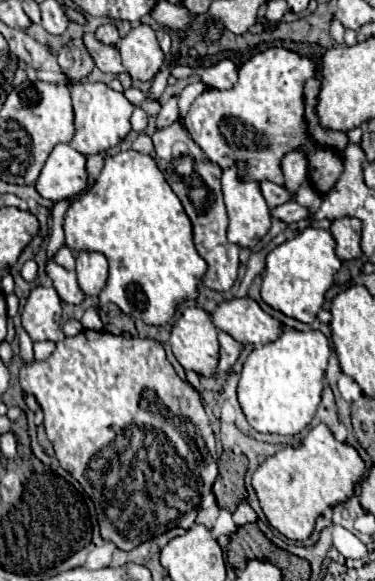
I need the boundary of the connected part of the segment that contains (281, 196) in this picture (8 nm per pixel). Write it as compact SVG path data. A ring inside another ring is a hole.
M264 180L264 182L260 182L260 190L264 190L264 200L270 210L290 200L290 192L284 186L276 186L276 184Z

